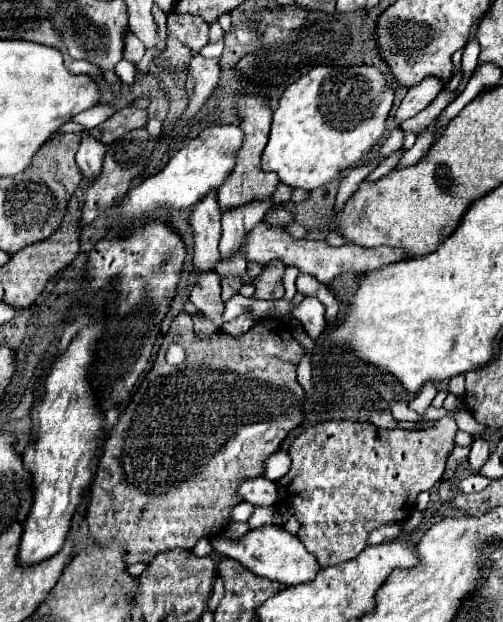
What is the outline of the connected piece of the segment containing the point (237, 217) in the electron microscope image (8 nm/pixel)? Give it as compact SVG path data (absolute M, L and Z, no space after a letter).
M254 201L250 205L242 205L222 213L222 259L228 259L242 251L246 243L246 233L250 233L250 229L254 229L264 219L268 207L272 207L272 201Z

